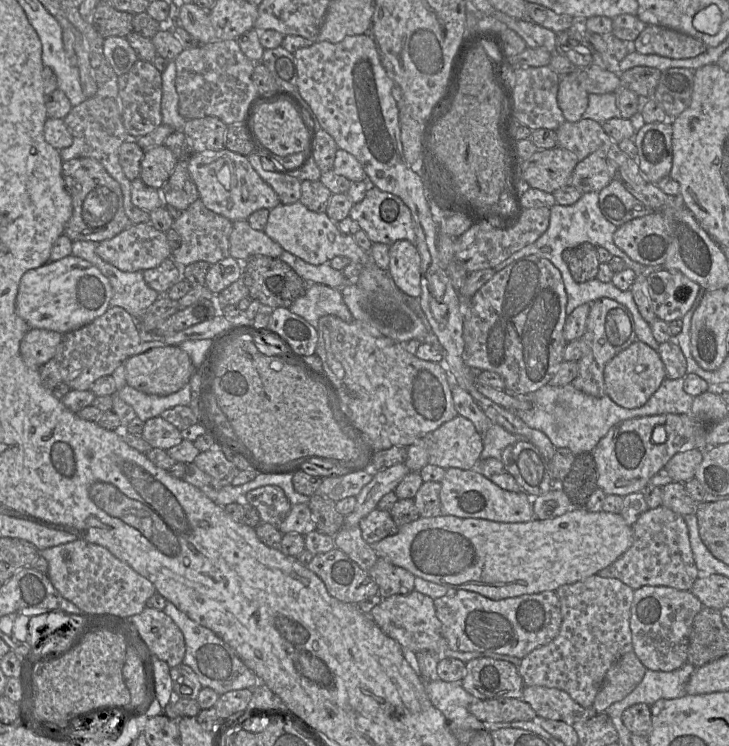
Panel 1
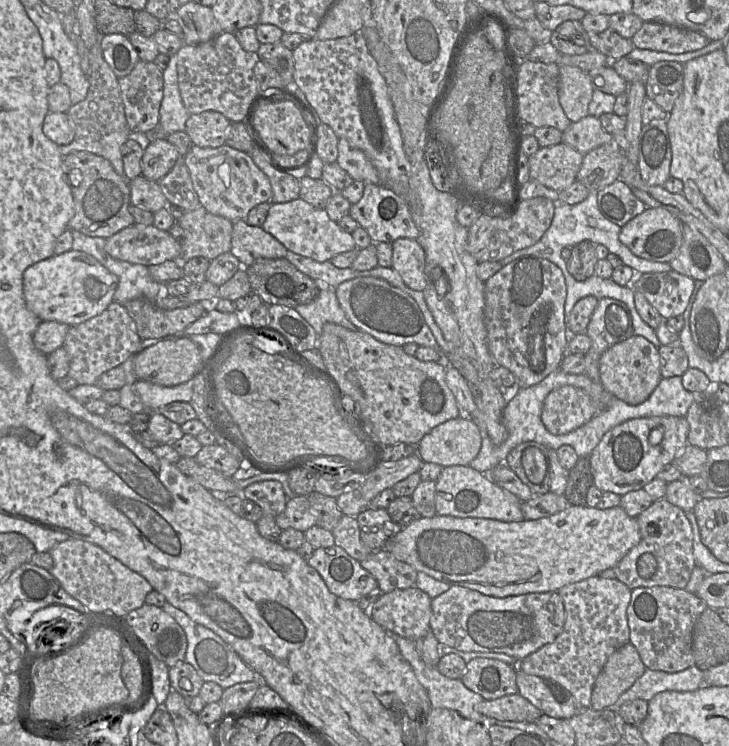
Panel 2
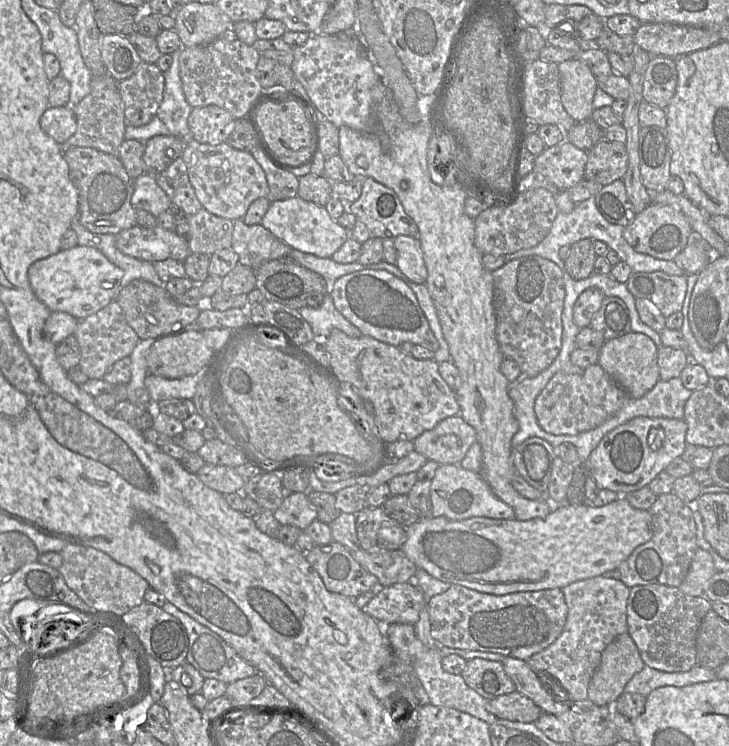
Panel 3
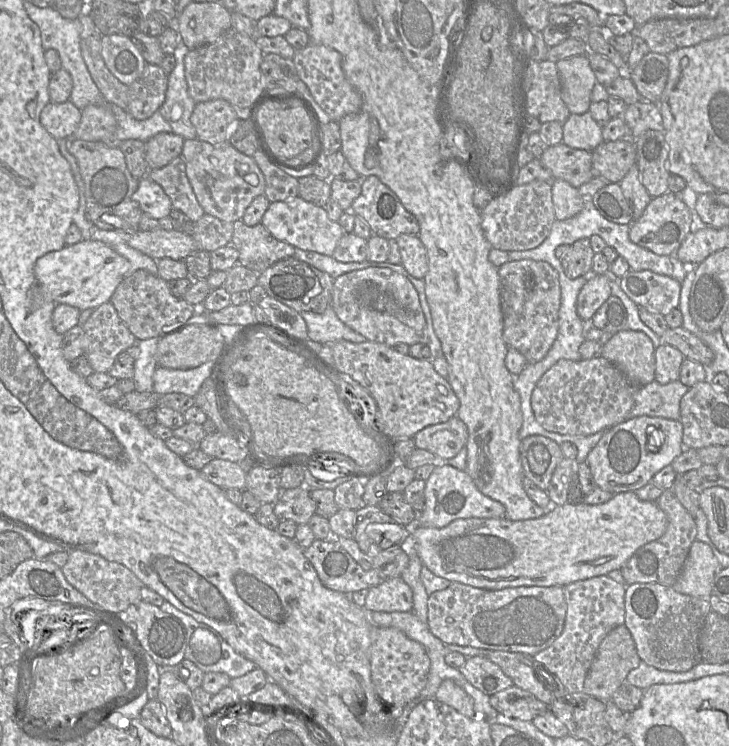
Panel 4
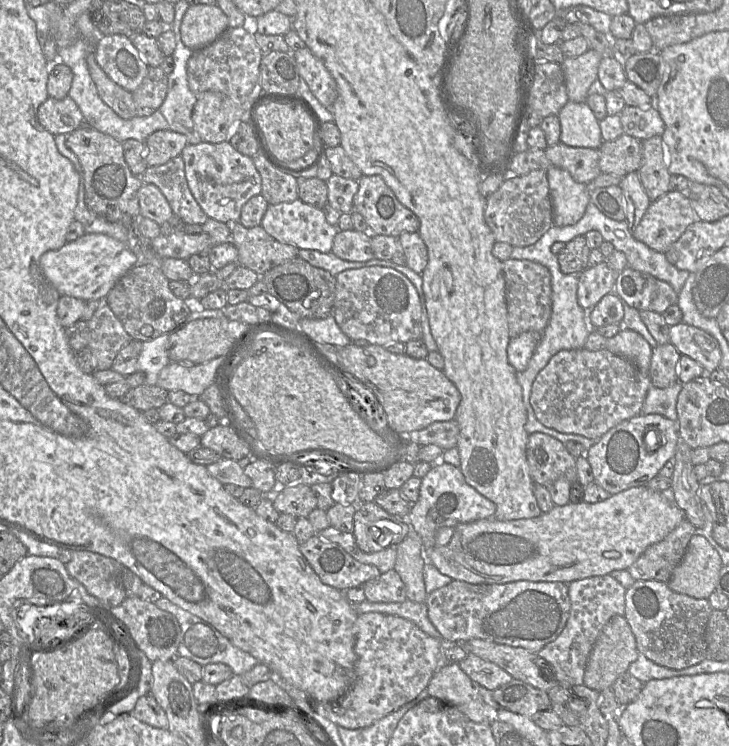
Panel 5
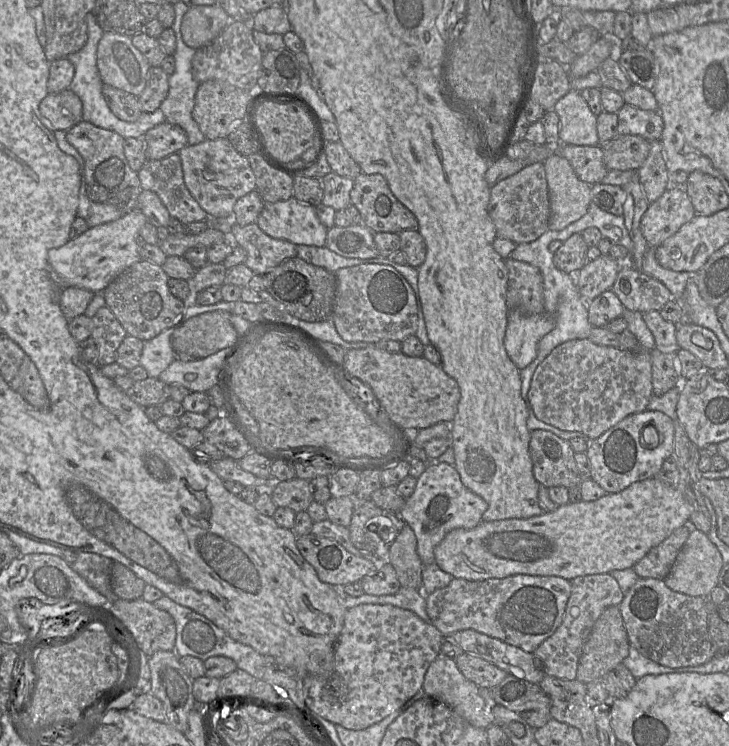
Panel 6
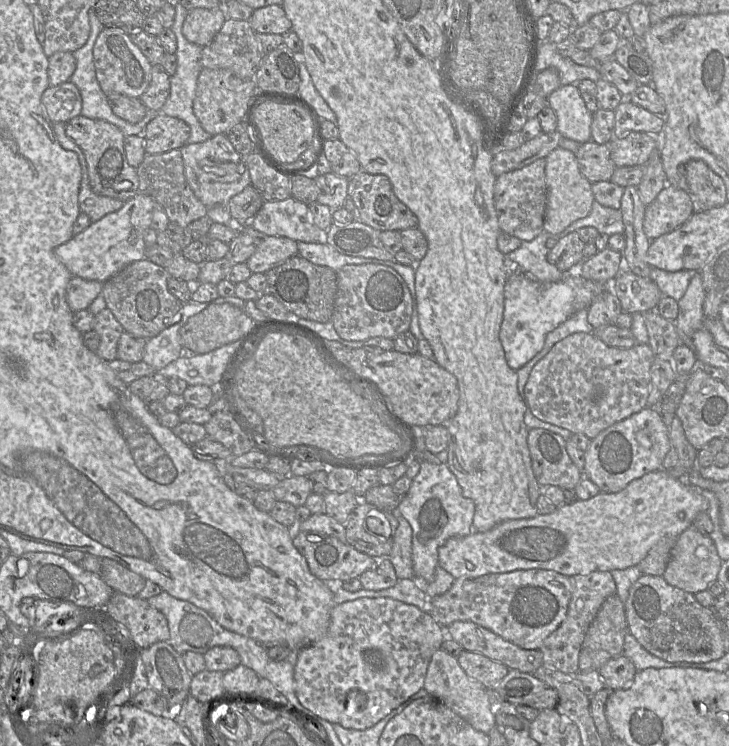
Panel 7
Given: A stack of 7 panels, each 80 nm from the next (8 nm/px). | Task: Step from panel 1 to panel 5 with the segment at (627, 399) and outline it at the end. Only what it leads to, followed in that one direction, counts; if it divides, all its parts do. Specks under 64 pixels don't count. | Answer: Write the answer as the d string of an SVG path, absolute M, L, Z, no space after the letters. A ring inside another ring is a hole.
M621 329L608 339L606 349L632 361L642 372L649 373L653 348L638 332Z

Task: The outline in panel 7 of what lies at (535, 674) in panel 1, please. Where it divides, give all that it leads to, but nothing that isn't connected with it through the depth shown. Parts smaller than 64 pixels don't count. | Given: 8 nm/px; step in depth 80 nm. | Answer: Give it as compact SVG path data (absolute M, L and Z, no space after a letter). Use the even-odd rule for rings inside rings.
M610 571L575 575L570 577L570 581L572 597L566 617L543 641L540 650L543 653L544 664L566 674L575 675L579 671L579 656L586 633L605 599L615 595L617 589Z

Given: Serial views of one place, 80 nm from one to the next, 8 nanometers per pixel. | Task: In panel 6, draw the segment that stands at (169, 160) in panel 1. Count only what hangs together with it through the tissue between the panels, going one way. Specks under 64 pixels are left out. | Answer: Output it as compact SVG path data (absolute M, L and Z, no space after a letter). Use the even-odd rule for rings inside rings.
M168 122L148 130L143 137L147 160L160 160L178 153L188 145L186 132L179 126Z

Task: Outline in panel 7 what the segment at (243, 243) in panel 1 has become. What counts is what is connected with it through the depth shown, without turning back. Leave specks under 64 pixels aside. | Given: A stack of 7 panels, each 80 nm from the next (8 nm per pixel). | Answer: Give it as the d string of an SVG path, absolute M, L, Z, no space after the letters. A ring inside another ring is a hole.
M252 226L239 227L254 241L255 252L246 261L252 273L266 273L271 268L298 254L297 242L288 237L268 236Z

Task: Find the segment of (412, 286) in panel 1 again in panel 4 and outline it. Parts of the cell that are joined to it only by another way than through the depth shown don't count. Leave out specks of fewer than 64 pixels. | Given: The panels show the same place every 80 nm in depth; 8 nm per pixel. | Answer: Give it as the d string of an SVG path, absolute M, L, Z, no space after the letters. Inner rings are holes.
M401 234L396 238L401 264L417 279L424 279L428 271L427 250L418 235Z

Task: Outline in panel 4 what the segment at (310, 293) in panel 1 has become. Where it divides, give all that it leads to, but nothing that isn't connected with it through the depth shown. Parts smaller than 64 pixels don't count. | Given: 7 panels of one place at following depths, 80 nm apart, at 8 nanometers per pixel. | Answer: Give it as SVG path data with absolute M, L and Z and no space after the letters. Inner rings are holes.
M330 305L321 313L310 311L301 312L306 322L307 335L312 341L333 344L339 340L347 340L353 343L362 343L366 338L346 326L336 315Z

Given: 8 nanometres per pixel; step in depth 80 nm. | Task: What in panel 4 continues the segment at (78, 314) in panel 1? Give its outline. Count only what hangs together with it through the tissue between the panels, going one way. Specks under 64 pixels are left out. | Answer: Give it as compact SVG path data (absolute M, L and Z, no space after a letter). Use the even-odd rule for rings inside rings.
M83 239L38 258L34 274L41 289L52 301L56 304L68 304L82 311L87 308L95 309L109 302L129 269L129 261L105 243Z

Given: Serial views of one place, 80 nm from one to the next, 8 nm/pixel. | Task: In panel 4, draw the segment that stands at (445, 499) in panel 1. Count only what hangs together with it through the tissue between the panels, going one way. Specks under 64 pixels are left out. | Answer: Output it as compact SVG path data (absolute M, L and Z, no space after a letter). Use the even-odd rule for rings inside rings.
M436 461L435 466L426 480L425 506L417 513L416 526L441 528L458 519L505 518L504 505L481 493L466 471L460 471L446 461Z

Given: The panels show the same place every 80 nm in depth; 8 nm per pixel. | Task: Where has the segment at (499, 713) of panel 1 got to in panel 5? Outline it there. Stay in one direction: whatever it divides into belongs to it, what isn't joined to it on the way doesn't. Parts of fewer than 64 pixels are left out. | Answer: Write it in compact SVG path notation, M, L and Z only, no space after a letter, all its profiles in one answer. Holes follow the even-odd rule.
M515 678L493 690L492 696L501 707L527 717L551 709L546 692Z

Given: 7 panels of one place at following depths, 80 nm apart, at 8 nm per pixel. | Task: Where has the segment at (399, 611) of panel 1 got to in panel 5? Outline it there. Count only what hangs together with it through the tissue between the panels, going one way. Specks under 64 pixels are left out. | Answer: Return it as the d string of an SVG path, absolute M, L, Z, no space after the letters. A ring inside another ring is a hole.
M395 569L368 580L364 584L364 593L369 602L392 603L408 599L405 585Z

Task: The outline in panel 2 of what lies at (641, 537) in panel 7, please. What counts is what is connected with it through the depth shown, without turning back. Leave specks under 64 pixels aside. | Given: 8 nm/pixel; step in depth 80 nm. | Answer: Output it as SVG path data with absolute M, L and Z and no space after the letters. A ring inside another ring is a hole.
M619 505L604 510L590 508L587 506L569 506L561 512L549 517L536 520L522 520L512 522L502 522L488 518L460 518L448 515L435 515L433 517L420 517L420 519L403 526L396 535L389 537L382 549L390 552L396 559L411 565L416 571L424 572L434 579L446 583L449 586L462 586L492 597L504 598L529 593L556 592L561 587L582 581L592 576L597 576L602 571L613 568L630 549L636 546L641 539L640 528L637 518L629 516Z

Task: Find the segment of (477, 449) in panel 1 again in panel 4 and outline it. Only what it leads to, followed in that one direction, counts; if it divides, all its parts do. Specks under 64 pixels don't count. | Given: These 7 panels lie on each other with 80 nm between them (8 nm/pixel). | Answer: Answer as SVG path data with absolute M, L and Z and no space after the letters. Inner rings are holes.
M457 416L447 422L427 426L413 436L416 448L430 451L437 461L455 457L466 446L467 439L467 427Z

